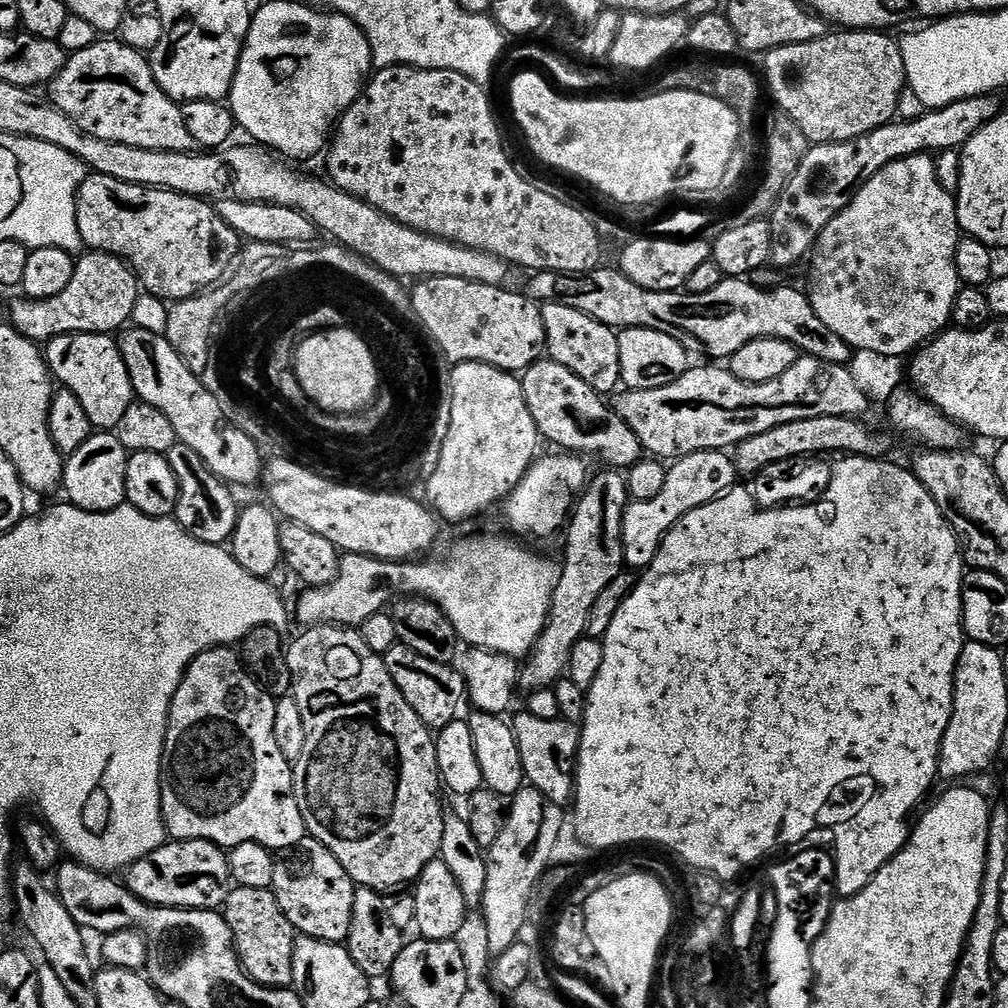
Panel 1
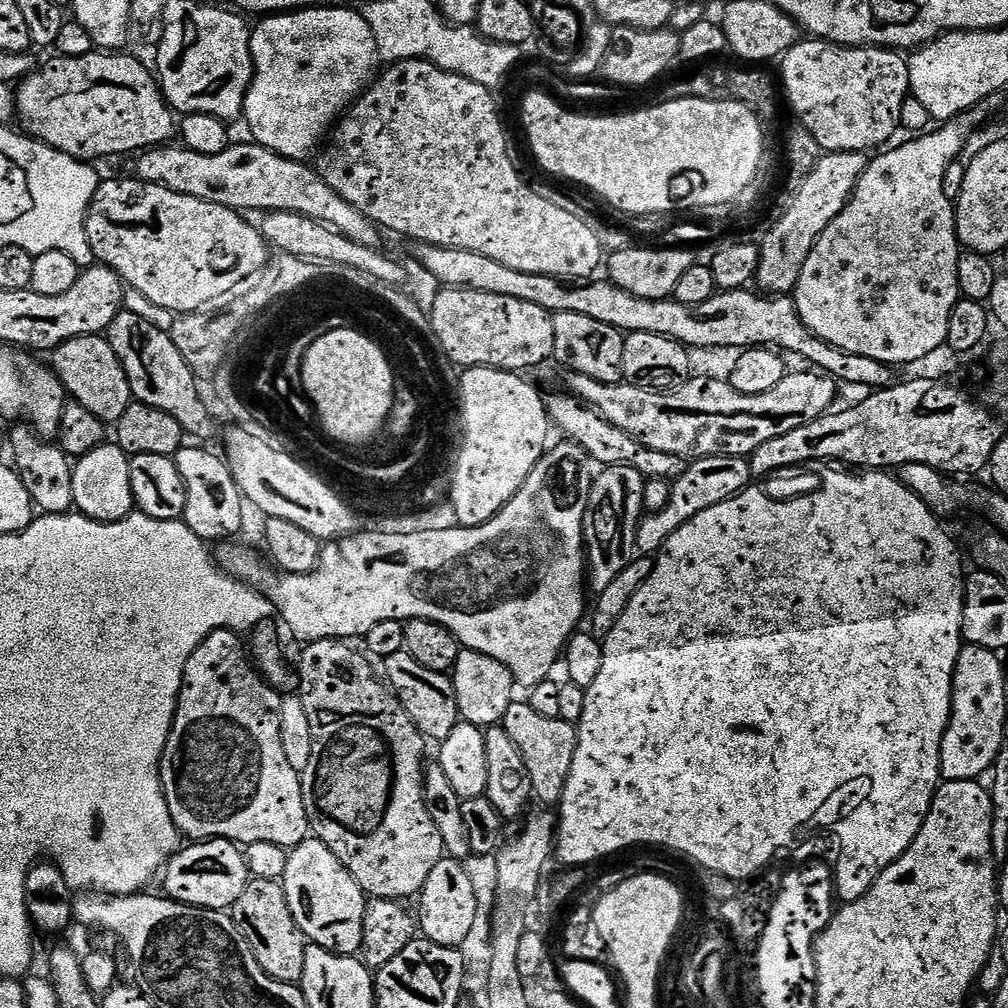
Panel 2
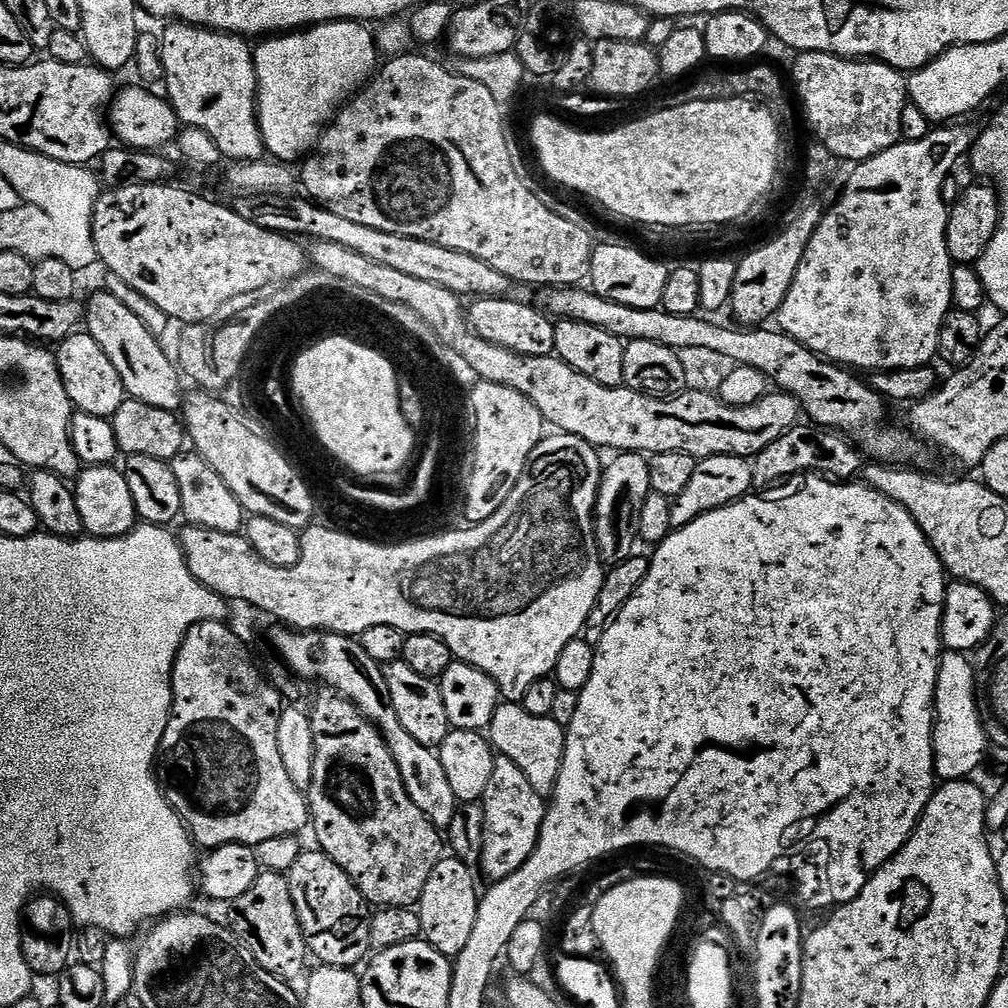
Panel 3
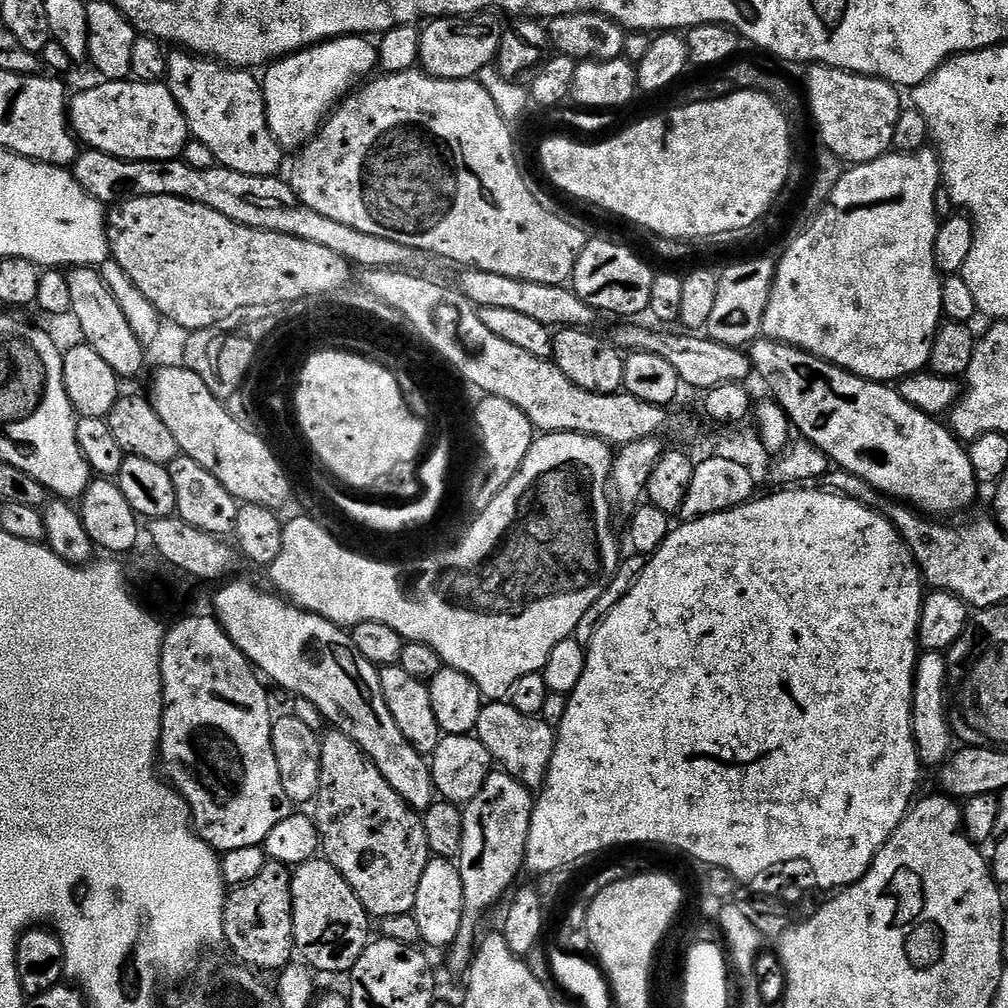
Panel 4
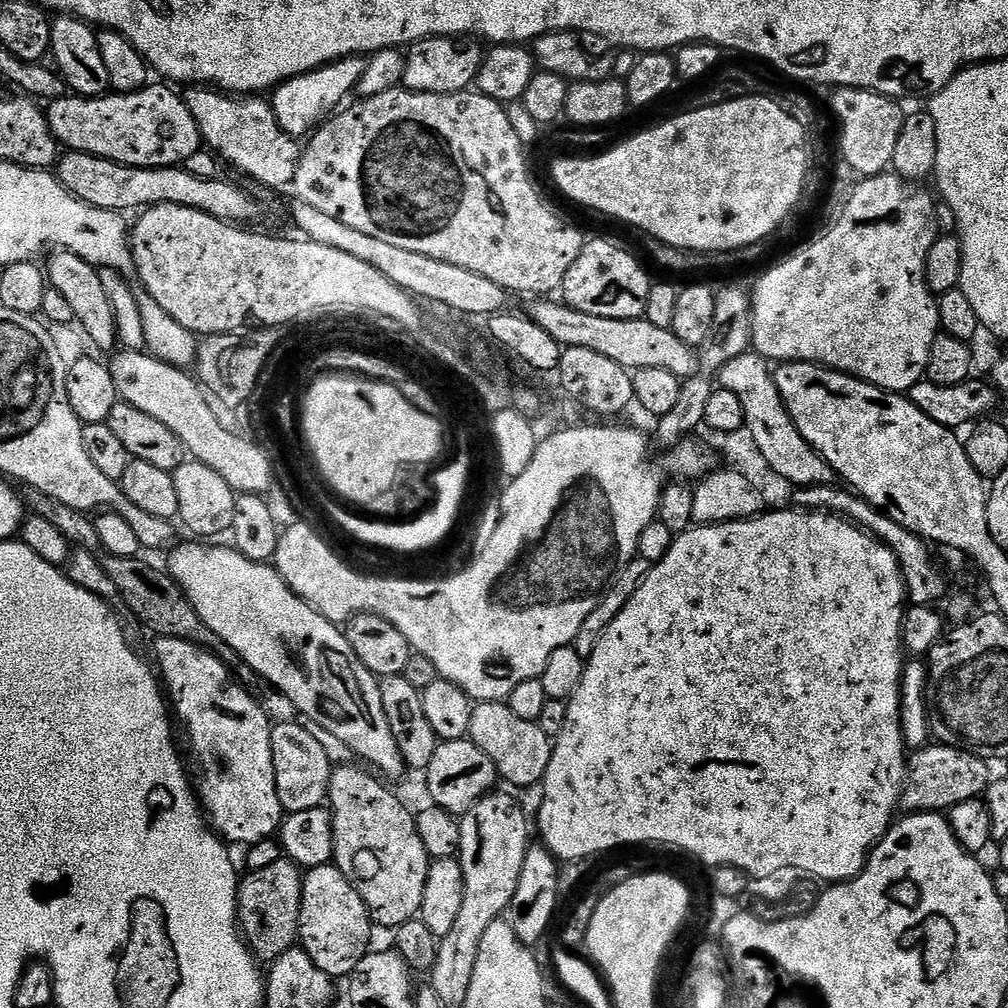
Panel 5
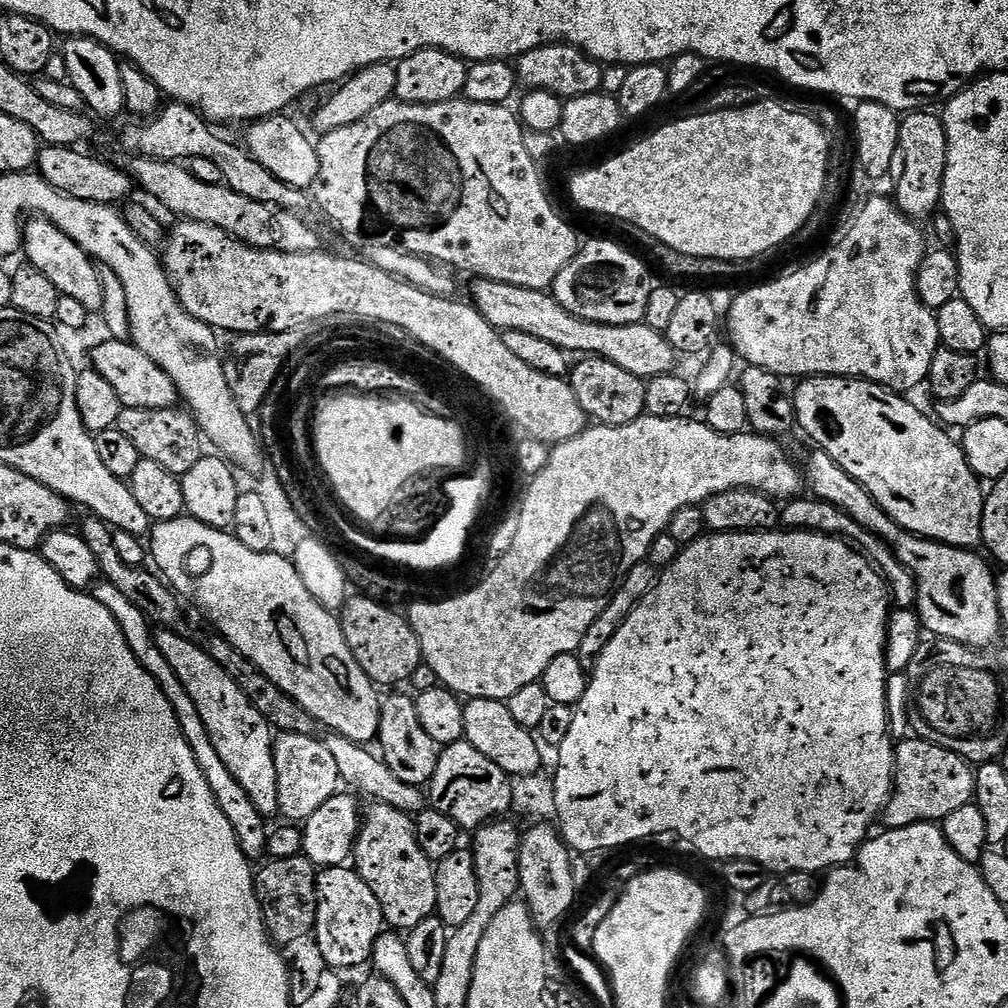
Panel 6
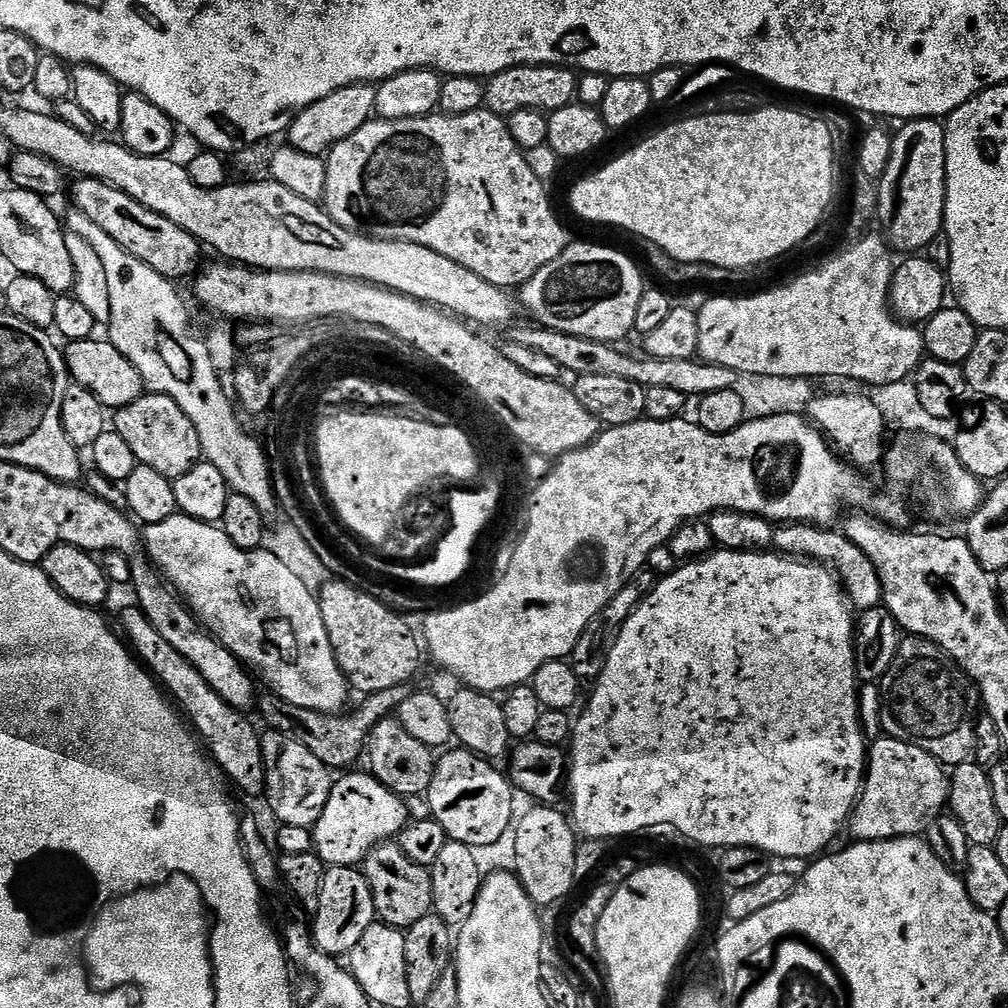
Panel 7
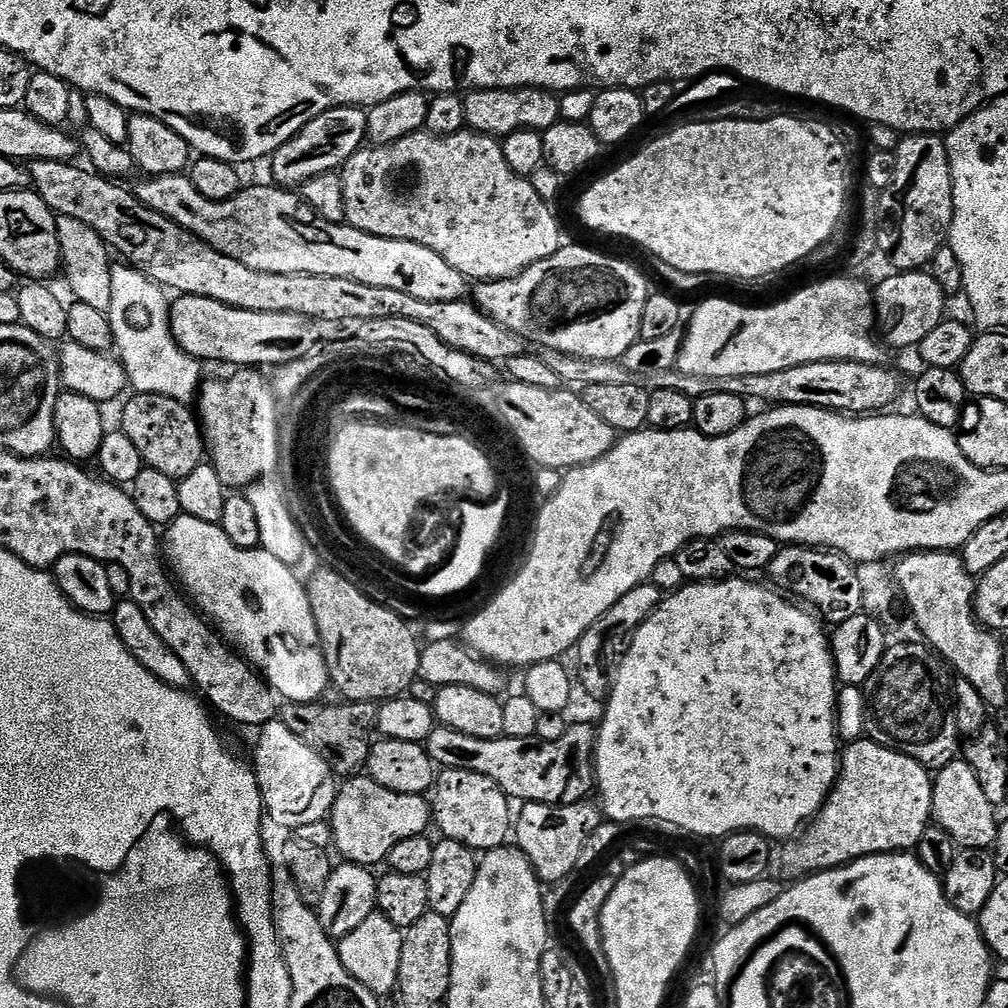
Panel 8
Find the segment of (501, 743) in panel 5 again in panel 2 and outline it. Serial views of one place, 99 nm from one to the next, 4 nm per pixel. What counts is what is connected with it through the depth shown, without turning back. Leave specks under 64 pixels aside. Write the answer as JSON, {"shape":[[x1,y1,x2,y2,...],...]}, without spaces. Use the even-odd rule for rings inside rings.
{"shape":[[514,702,506,710,502,726,510,736,510,742,518,746,522,762,526,762,533,797,537,801,540,799,544,803,541,805,544,806,559,805,576,749,576,724,568,724,558,716,546,718,543,714,538,714,538,710,534,710,527,702]]}

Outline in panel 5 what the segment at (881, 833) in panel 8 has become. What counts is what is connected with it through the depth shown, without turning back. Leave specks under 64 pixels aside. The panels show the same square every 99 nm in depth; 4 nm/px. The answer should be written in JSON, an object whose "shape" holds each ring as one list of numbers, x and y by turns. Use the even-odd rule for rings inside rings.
{"shape":[[939,742,913,751,908,760,908,775,902,793,902,808,905,813,939,812,947,813,949,809,966,802,967,799,983,797,990,783,988,776,989,761,972,752,960,748,950,748]]}

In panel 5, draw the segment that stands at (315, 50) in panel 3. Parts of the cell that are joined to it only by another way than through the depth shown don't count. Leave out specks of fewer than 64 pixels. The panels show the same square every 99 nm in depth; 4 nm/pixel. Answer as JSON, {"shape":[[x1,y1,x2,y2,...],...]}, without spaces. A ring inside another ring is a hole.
{"shape":[[347,56,345,60,335,60,325,68,315,68,312,72,295,76,279,85,271,93,270,103,284,133,293,138,301,138,315,132,345,103,343,100,348,95,356,92,356,83,362,78,364,65,365,61,360,56]]}

